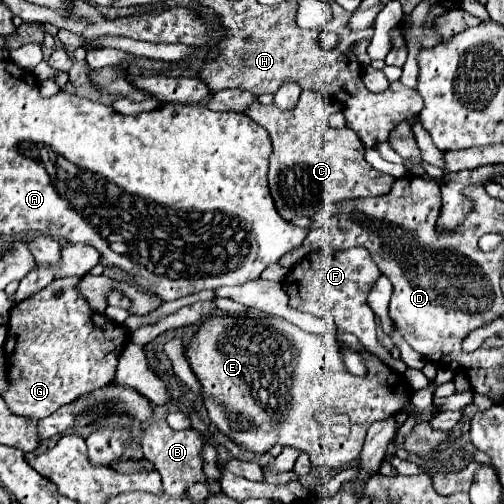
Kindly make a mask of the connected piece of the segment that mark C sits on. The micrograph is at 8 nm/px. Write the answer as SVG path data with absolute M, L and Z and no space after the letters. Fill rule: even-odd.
M302 91L298 107L294 107L292 111L280 111L276 105L262 105L258 101L252 103L252 107L248 107L246 111L252 121L262 125L270 133L272 155L268 183L276 211L286 221L292 221L296 217L314 217L320 211L322 203L386 195L396 181L394 177L384 175L366 163L360 137L352 129L344 127L346 119L342 113L330 115L334 107L336 105L328 103L318 93Z

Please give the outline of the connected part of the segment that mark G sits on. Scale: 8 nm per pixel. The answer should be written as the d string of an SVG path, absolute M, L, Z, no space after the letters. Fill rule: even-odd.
M56 279L40 293L24 299L20 305L16 303L14 309L10 311L8 339L4 345L10 389L2 397L10 411L16 415L26 415L34 419L48 417L58 407L72 403L78 395L86 395L94 389L100 389L114 379L116 361L122 349L126 347L130 333L128 329L110 321L108 317L90 311L86 299L76 293L76 283L78 279L60 279L60 281Z

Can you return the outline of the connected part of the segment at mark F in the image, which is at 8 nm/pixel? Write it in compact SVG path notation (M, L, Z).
M332 247L310 251L300 263L296 263L284 279L284 291L288 295L288 305L292 309L310 313L320 319L332 319L338 329L354 333L360 343L374 355L399 373L404 373L406 365L390 355L386 347L380 347L376 339L376 315L368 305L368 293L380 277L380 269L372 255L364 247L336 251Z

